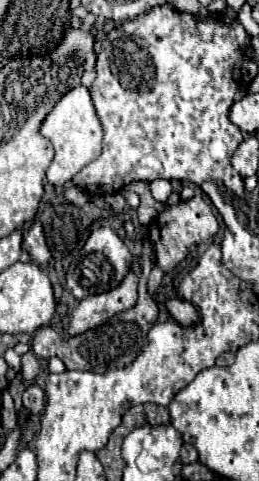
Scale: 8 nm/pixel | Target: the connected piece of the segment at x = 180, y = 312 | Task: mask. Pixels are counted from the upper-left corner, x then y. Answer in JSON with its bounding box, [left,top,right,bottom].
[166,298,199,326]

